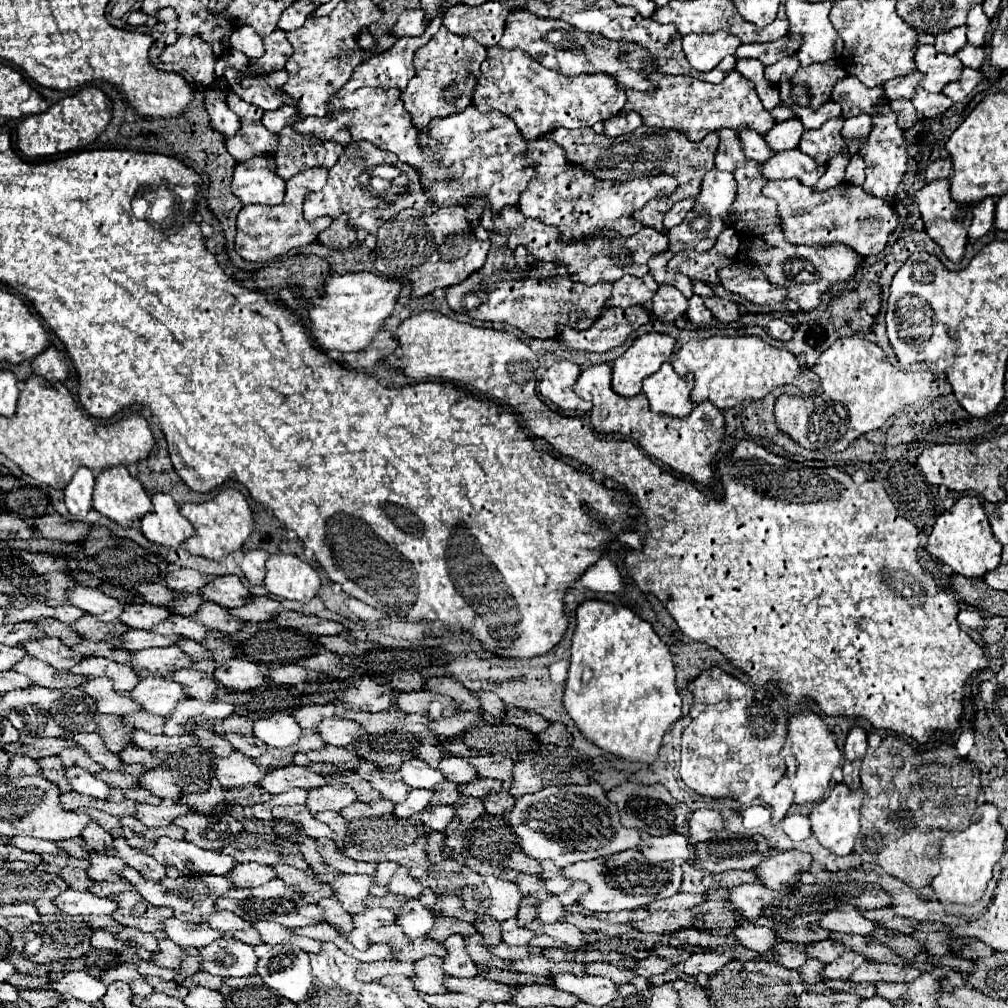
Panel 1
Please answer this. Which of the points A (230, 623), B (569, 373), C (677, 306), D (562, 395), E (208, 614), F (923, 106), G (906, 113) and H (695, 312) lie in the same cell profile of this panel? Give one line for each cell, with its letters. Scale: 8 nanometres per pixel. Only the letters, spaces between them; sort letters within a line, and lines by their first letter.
A E
B D
C
F
G
H

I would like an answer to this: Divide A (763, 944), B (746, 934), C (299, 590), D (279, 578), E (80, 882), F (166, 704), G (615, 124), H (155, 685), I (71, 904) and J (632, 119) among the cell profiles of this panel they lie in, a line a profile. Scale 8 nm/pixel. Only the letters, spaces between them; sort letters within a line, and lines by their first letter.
A B
C D
E
F H
G J
I

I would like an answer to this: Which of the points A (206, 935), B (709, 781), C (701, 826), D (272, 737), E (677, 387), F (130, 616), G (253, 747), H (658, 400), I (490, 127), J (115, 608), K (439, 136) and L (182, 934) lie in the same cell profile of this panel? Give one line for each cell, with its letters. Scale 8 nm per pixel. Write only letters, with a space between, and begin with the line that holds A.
A L
B
C
D
E H
F
G
I K
J

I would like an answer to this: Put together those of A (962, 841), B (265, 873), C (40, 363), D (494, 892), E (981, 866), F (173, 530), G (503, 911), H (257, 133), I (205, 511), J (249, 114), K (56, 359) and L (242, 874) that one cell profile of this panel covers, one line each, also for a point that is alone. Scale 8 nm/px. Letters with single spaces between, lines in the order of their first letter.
A E
B L
C K
D G
F
H J
I

